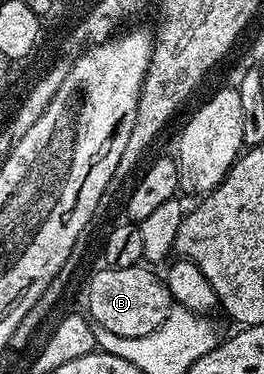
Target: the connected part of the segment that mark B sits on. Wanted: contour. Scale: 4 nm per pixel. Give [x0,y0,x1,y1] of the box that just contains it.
[87,263,174,337]

